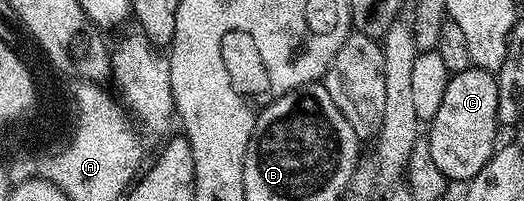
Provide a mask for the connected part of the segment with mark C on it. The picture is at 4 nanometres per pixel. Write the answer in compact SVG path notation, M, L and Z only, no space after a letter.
M471 67L451 76L440 109L428 122L430 128L428 144L432 151L432 163L440 167L447 182L469 183L476 174L485 170L486 164L494 156L500 132L496 115L497 98L497 76L487 69Z

